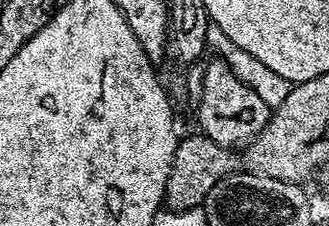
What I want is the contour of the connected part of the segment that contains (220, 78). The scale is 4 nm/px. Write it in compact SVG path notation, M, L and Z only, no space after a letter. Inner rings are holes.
M212 58L202 74L200 100L196 110L203 135L226 148L242 148L263 130L271 113L269 105L234 75L228 63Z

